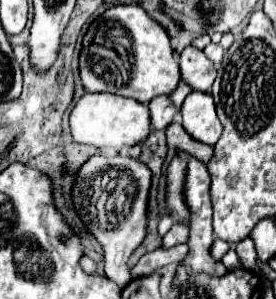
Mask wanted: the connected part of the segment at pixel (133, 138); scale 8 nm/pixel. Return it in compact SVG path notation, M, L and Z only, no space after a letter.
M86 92L82 100L74 106L70 114L70 128L78 144L90 144L102 150L116 150L116 152L144 142L152 130L148 106L116 94L90 94L90 92Z

